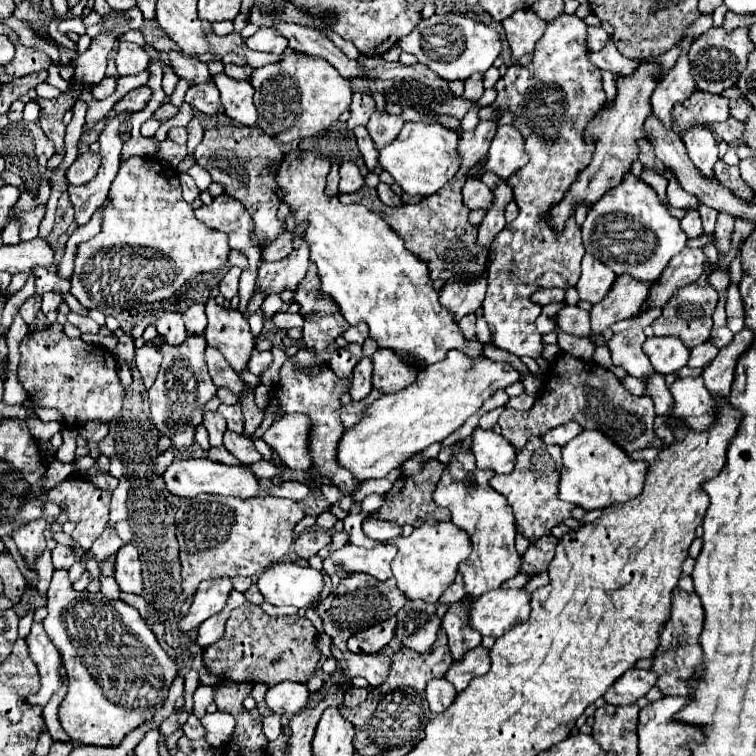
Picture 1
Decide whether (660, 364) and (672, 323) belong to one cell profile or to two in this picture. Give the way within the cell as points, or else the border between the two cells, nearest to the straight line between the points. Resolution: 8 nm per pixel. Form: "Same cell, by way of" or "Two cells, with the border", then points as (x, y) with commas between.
Two cells, with the border (655, 336), (664, 337), (672, 335), (675, 337), (679, 337), (679, 339), (683, 341), (683, 343), (685, 344), (685, 347), (688, 347), (690, 350)

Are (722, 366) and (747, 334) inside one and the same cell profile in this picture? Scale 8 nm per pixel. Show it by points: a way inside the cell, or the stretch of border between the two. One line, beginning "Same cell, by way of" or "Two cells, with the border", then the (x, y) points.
Same cell, by way of (734, 349)

